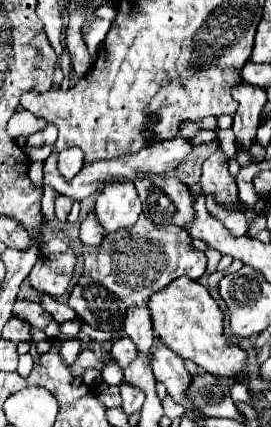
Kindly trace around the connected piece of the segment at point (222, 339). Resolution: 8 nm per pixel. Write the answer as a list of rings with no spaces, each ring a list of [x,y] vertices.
[[[185,277],[175,279],[171,287],[165,287],[165,291],[159,291],[151,297],[149,309],[153,315],[153,329],[157,337],[177,355],[195,361],[215,377],[227,377],[233,381],[247,377],[247,351],[227,341],[223,331],[225,315],[209,295],[207,287]]]

